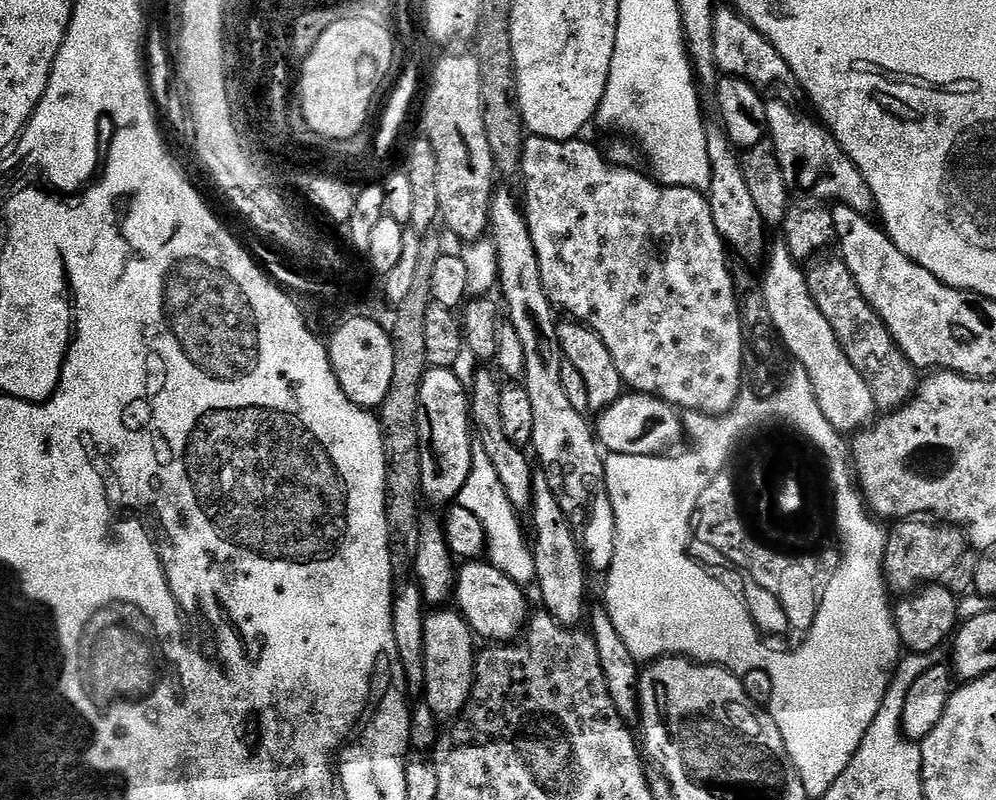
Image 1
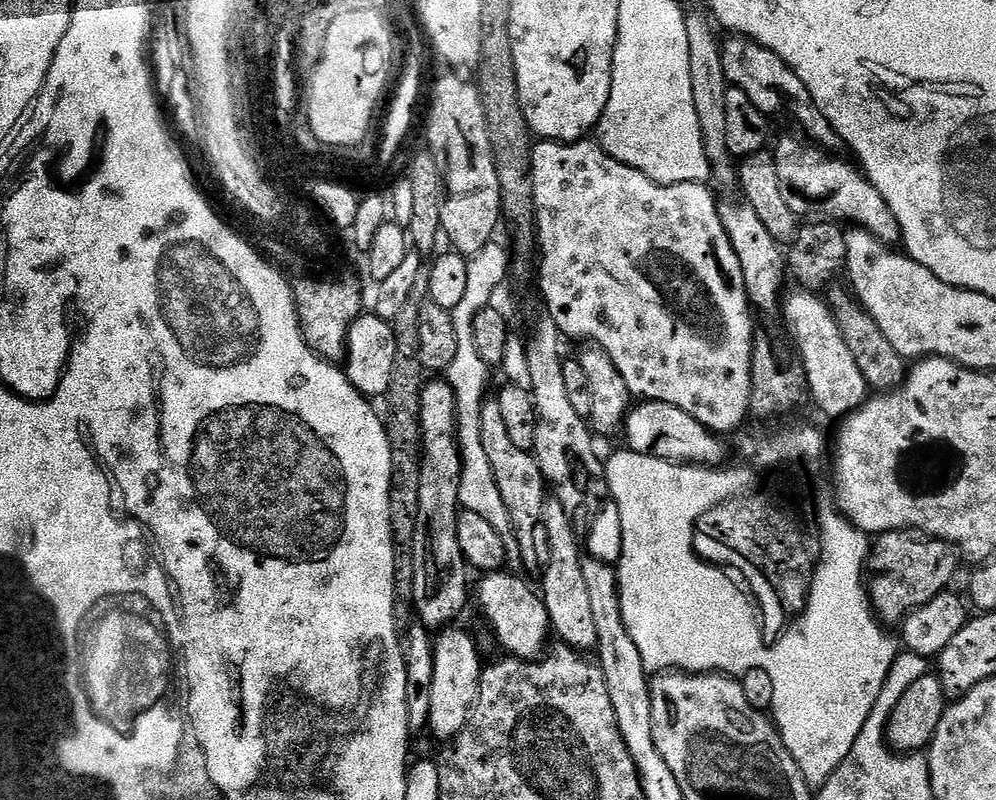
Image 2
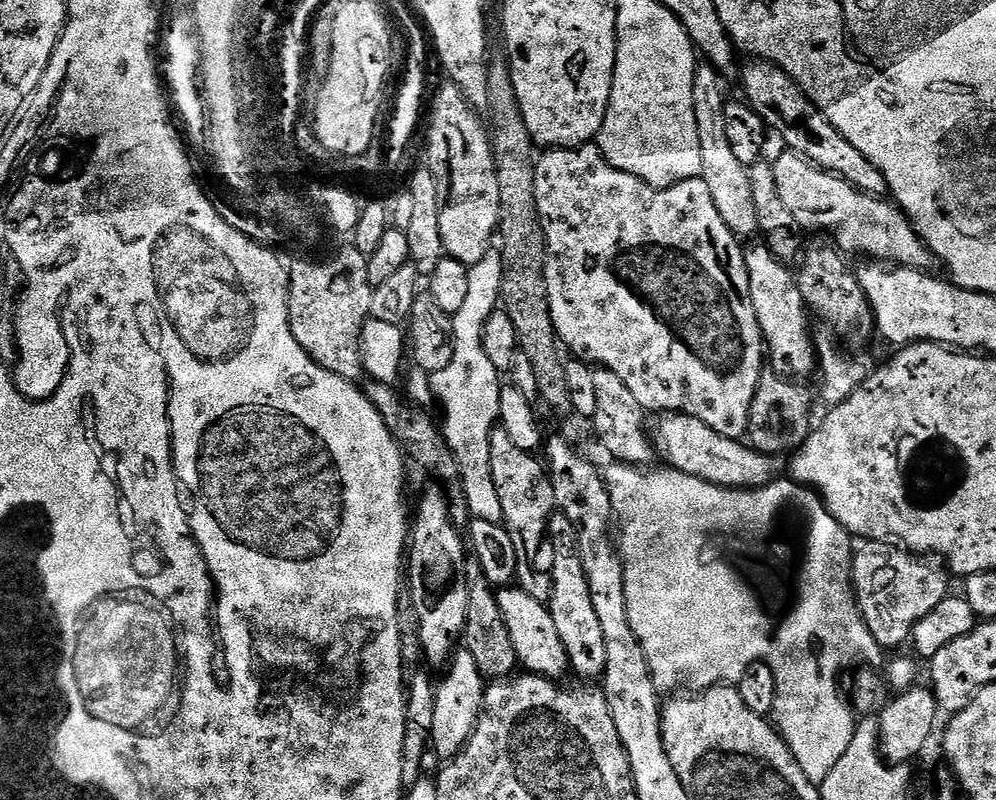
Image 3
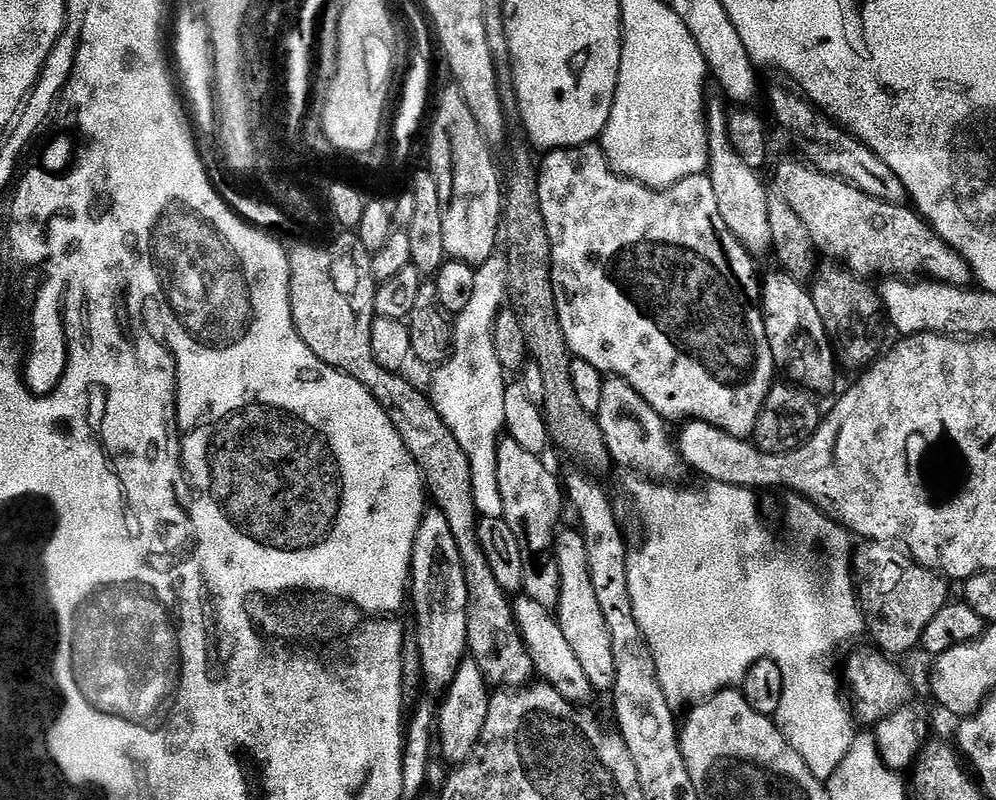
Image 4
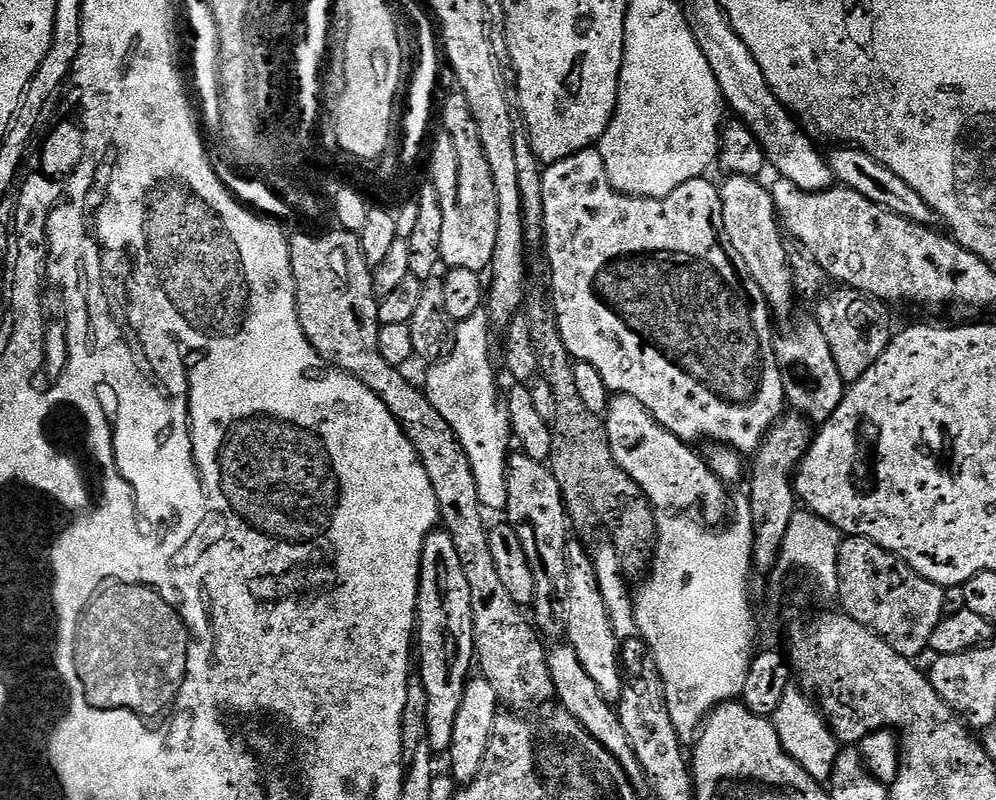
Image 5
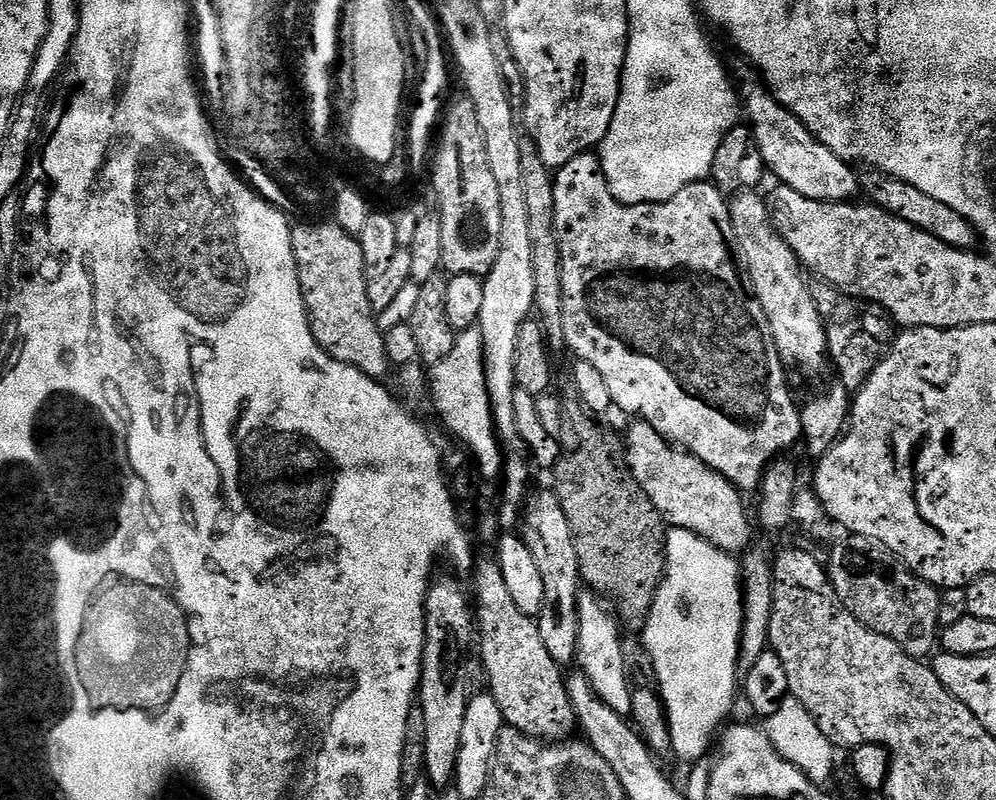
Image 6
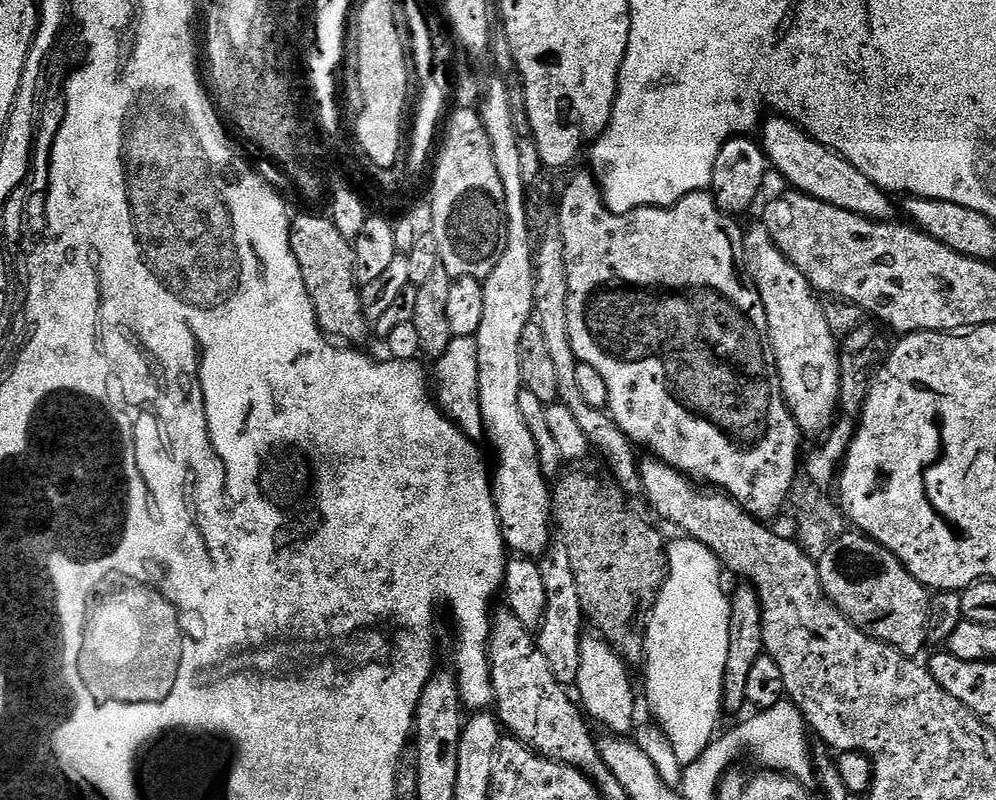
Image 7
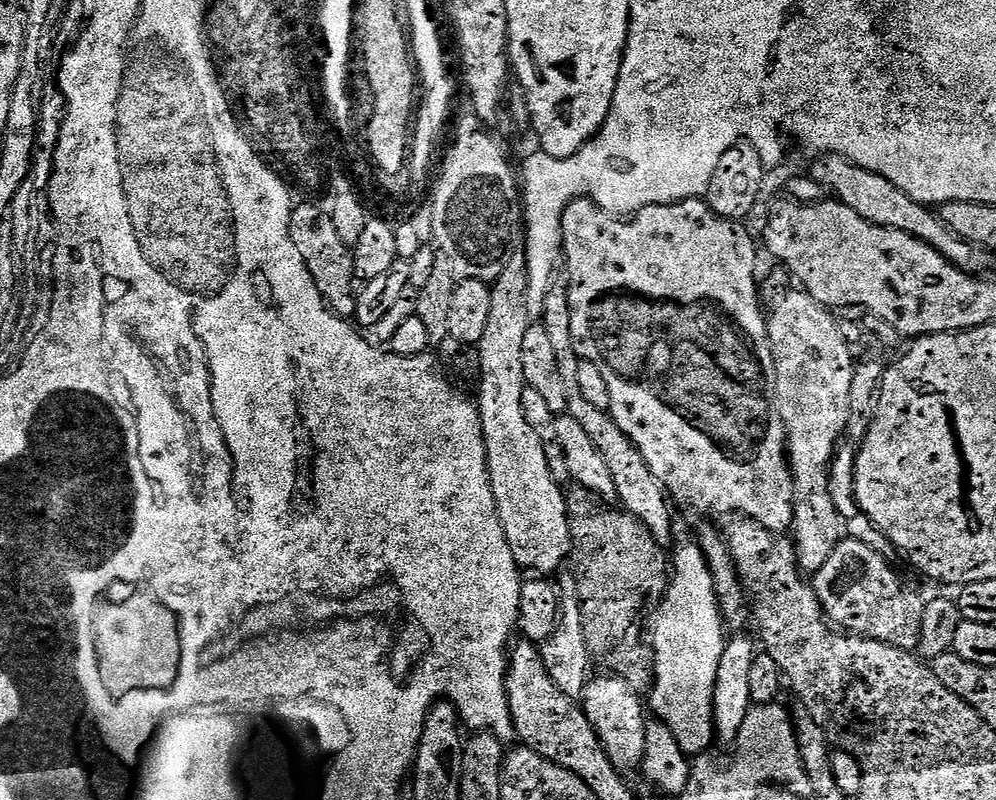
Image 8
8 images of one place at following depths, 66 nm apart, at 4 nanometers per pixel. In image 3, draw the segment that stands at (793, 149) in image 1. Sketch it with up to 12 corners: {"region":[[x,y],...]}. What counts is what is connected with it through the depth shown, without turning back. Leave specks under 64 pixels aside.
{"region":[[784,150],[772,168],[804,230],[845,254],[934,264],[895,203]]}

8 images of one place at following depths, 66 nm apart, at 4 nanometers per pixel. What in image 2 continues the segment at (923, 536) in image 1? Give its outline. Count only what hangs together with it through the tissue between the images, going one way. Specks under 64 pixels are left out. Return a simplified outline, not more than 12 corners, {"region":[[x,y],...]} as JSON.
{"region":[[877,535],[866,587],[881,625],[903,625],[958,567],[947,540]]}

